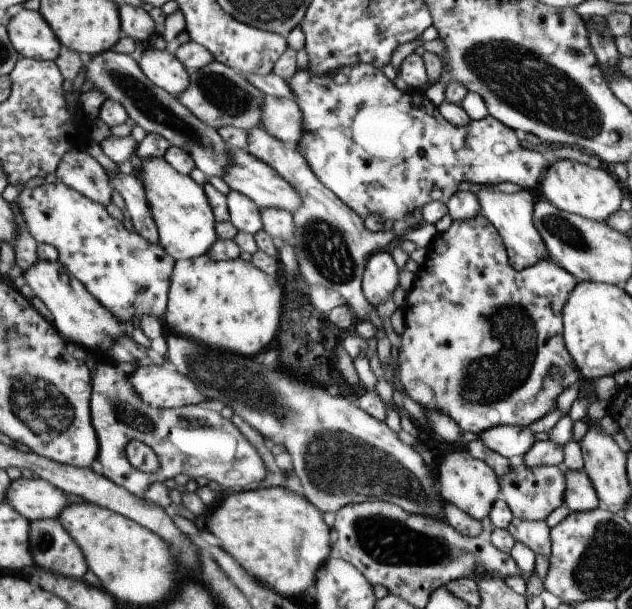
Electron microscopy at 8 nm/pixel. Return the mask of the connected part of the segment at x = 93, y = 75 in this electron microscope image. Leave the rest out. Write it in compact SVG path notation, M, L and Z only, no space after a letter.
M109 50L101 55L94 56L91 62L86 66L84 79L92 82L92 89L99 89L106 98L118 101L124 105L129 112L129 117L140 125L149 134L159 134L166 137L172 145L180 147L187 151L194 159L195 167L201 170L206 178L220 177L224 178L229 173L230 165L233 163L233 154L223 136L214 126L207 125L201 121L190 109L186 108L178 98L155 85L145 74L133 55L124 55Z

